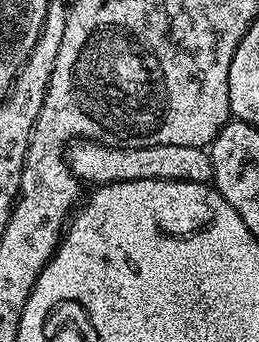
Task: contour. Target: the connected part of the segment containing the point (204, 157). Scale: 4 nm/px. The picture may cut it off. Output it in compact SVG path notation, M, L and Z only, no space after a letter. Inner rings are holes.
M78 140L68 149L67 163L69 171L89 186L136 180L186 180L209 184L213 179L213 167L208 151L195 146L112 148L106 144L96 144L94 140Z

